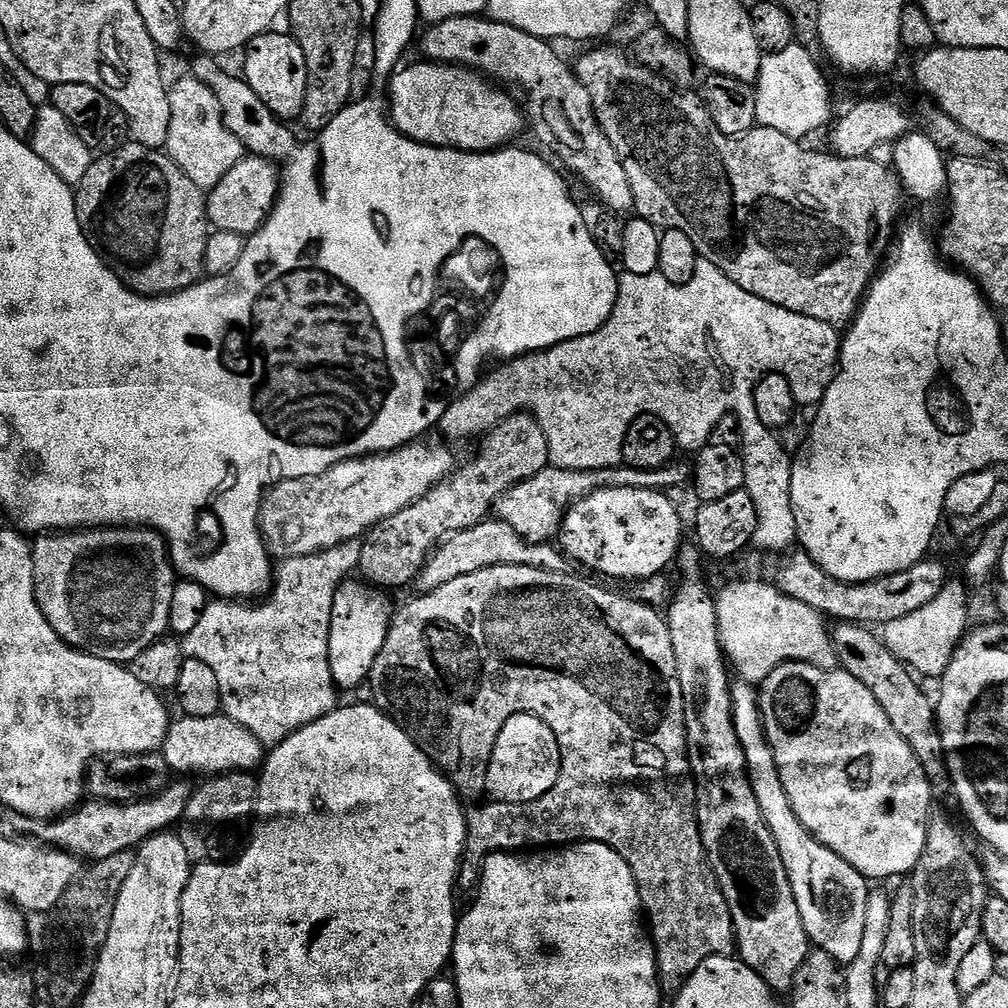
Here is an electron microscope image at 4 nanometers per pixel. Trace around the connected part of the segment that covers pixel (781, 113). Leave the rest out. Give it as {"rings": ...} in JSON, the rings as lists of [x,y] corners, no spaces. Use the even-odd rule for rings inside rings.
{"rings":[[[795,42],[786,50],[769,52],[765,55],[760,67],[760,76],[754,85],[756,89],[756,123],[759,127],[782,130],[782,134],[793,136],[798,141],[803,141],[804,136],[818,131],[819,128],[827,129],[829,127],[830,121],[833,119],[832,92],[828,89],[828,80],[824,77],[823,70],[816,65],[814,57],[816,56],[811,51]]]}

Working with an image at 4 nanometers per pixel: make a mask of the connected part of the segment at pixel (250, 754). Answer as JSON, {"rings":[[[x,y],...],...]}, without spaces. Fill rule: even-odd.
{"rings":[[[181,715],[179,719],[169,723],[162,749],[164,760],[173,773],[197,772],[200,778],[211,778],[226,772],[252,772],[265,763],[266,745],[229,716],[194,718]]]}

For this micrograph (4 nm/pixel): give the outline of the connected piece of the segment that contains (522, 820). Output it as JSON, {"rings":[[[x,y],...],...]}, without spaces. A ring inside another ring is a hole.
{"rings":[[[499,564],[498,566],[490,566],[486,570],[474,570],[474,574],[466,574],[462,578],[454,578],[454,582],[446,582],[442,586],[438,586],[432,592],[426,592],[417,595],[417,600],[412,600],[404,609],[397,611],[392,617],[392,624],[389,626],[389,633],[386,634],[385,645],[378,653],[378,658],[375,659],[370,685],[372,684],[372,696],[377,708],[385,712],[389,718],[402,730],[406,730],[406,734],[412,739],[420,749],[426,753],[433,764],[452,781],[457,793],[461,797],[476,796],[485,791],[484,779],[487,774],[487,764],[490,762],[491,752],[494,750],[495,740],[498,738],[499,730],[513,712],[531,712],[537,713],[543,719],[547,726],[553,728],[554,734],[558,738],[558,746],[561,747],[561,777],[558,778],[557,785],[554,786],[548,794],[542,798],[538,798],[534,802],[526,802],[525,805],[506,805],[493,802],[485,802],[481,808],[476,808],[467,813],[468,818],[468,841],[464,847],[464,858],[460,862],[460,871],[456,874],[456,886],[461,893],[471,893],[473,889],[480,883],[480,869],[484,866],[484,860],[487,856],[492,856],[495,852],[515,852],[521,850],[544,850],[549,846],[567,846],[573,842],[598,842],[610,846],[622,859],[626,862],[626,866],[630,866],[630,870],[634,874],[634,882],[640,891],[640,906],[643,915],[646,917],[647,923],[650,925],[650,935],[652,938],[652,947],[656,949],[656,975],[660,977],[660,986],[665,993],[675,994],[680,991],[680,987],[685,980],[690,979],[694,974],[694,970],[698,970],[698,966],[702,966],[702,962],[706,962],[706,958],[714,958],[715,956],[732,956],[736,952],[736,931],[732,925],[732,915],[728,909],[726,898],[722,894],[722,890],[716,881],[716,875],[712,873],[712,867],[708,865],[708,855],[702,846],[702,838],[700,837],[700,827],[698,826],[698,814],[696,813],[696,777],[692,774],[690,766],[690,758],[688,757],[688,743],[686,742],[686,710],[684,709],[684,691],[682,690],[682,682],[678,682],[678,662],[674,662],[674,646],[670,642],[670,630],[668,629],[668,621],[657,609],[651,608],[648,604],[643,604],[640,600],[633,598],[631,595],[619,596],[616,592],[607,592],[600,584],[591,584],[588,580],[579,580],[578,577],[572,576],[568,572],[551,572],[550,570],[538,570],[534,566],[506,566]]]}

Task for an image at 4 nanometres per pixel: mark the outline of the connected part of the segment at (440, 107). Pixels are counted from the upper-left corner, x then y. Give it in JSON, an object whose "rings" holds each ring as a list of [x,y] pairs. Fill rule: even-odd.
{"rings":[[[423,62],[401,67],[391,77],[392,93],[386,96],[390,105],[390,119],[403,136],[429,144],[435,148],[453,148],[459,152],[494,152],[511,145],[520,131],[525,131],[526,116],[521,105],[511,96],[511,91],[497,86],[487,76],[462,68],[458,64]]]}

